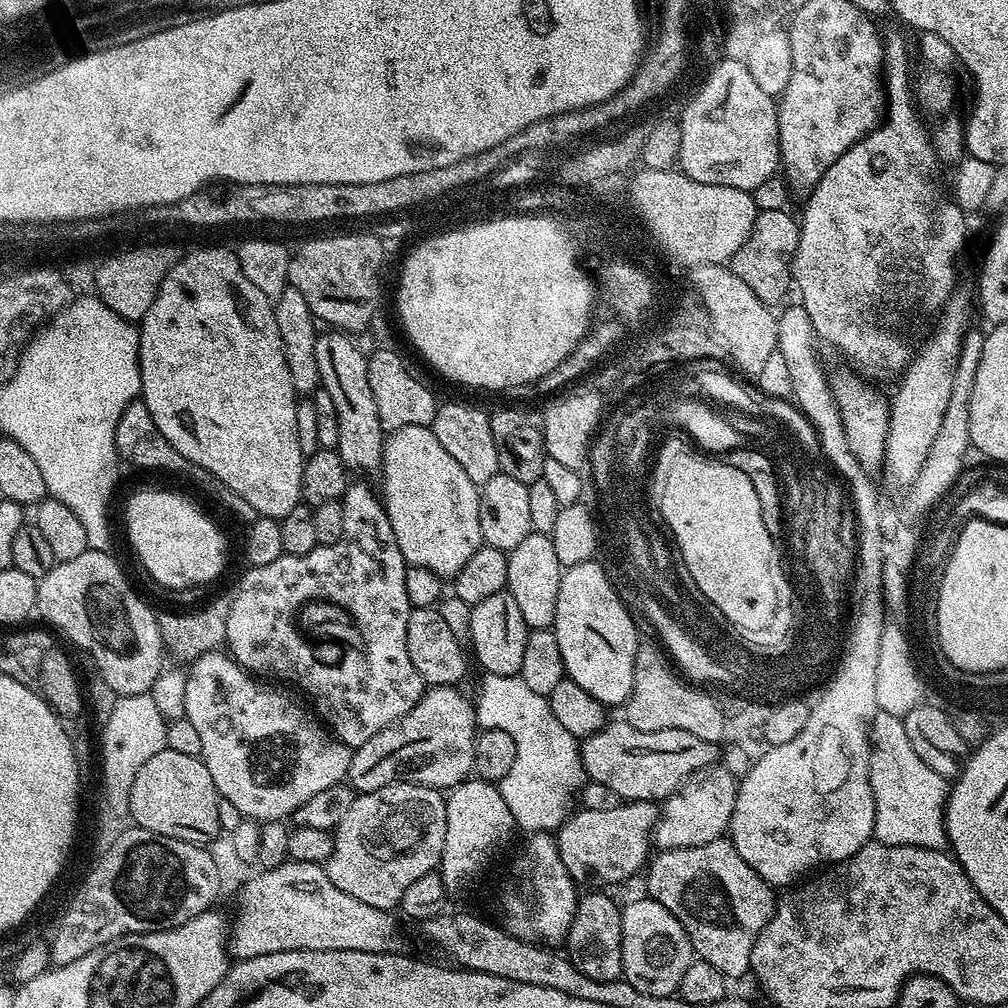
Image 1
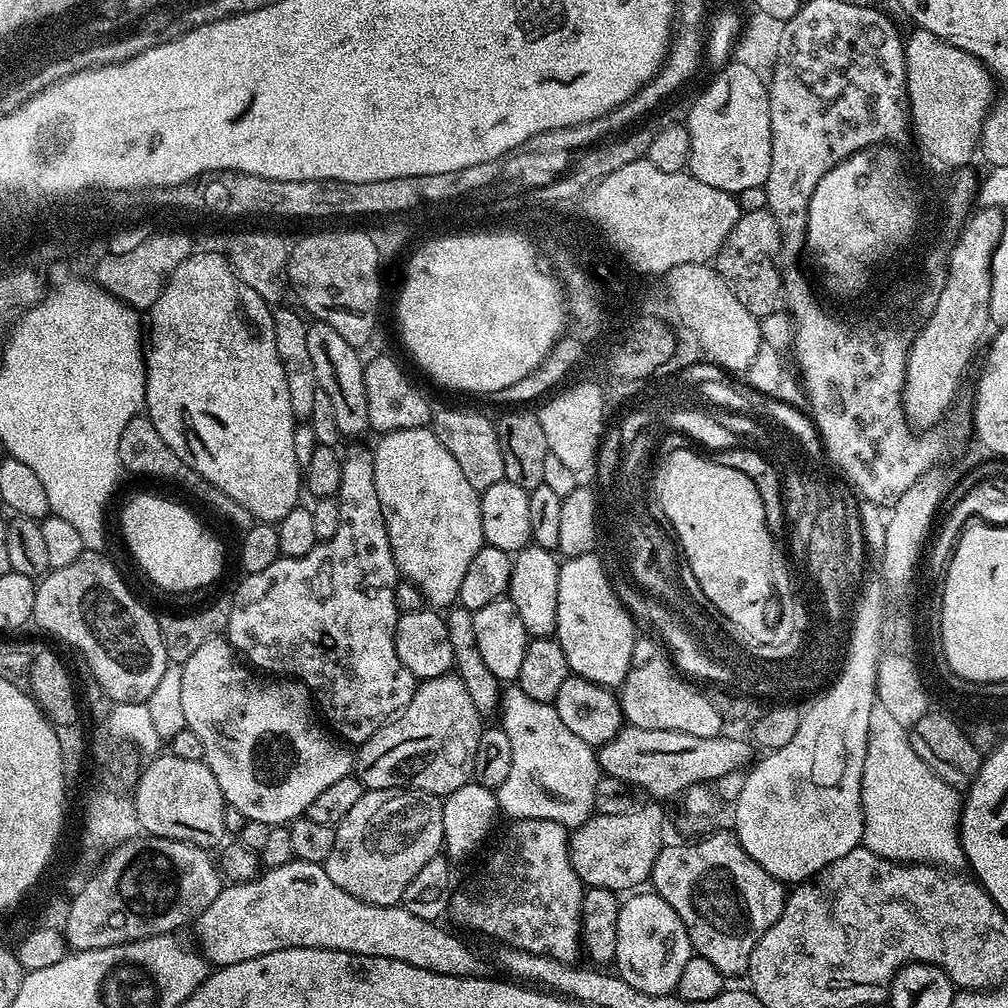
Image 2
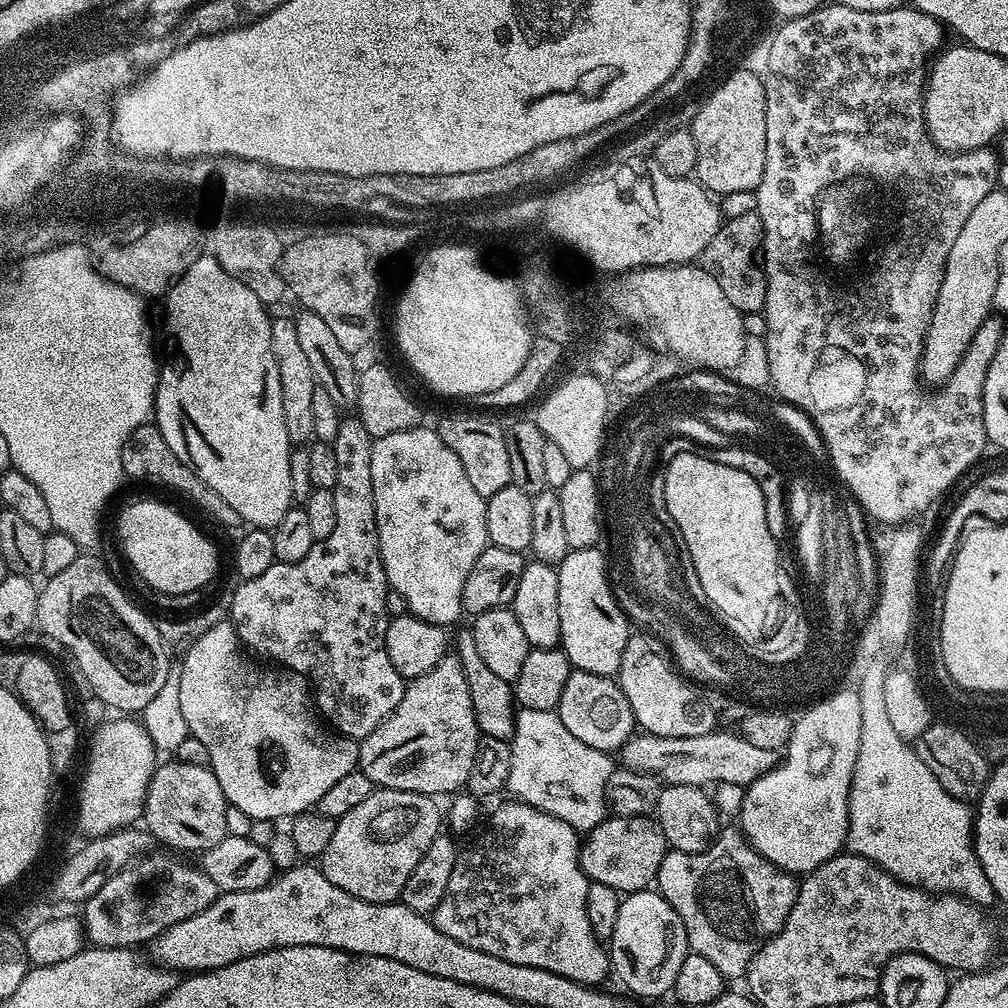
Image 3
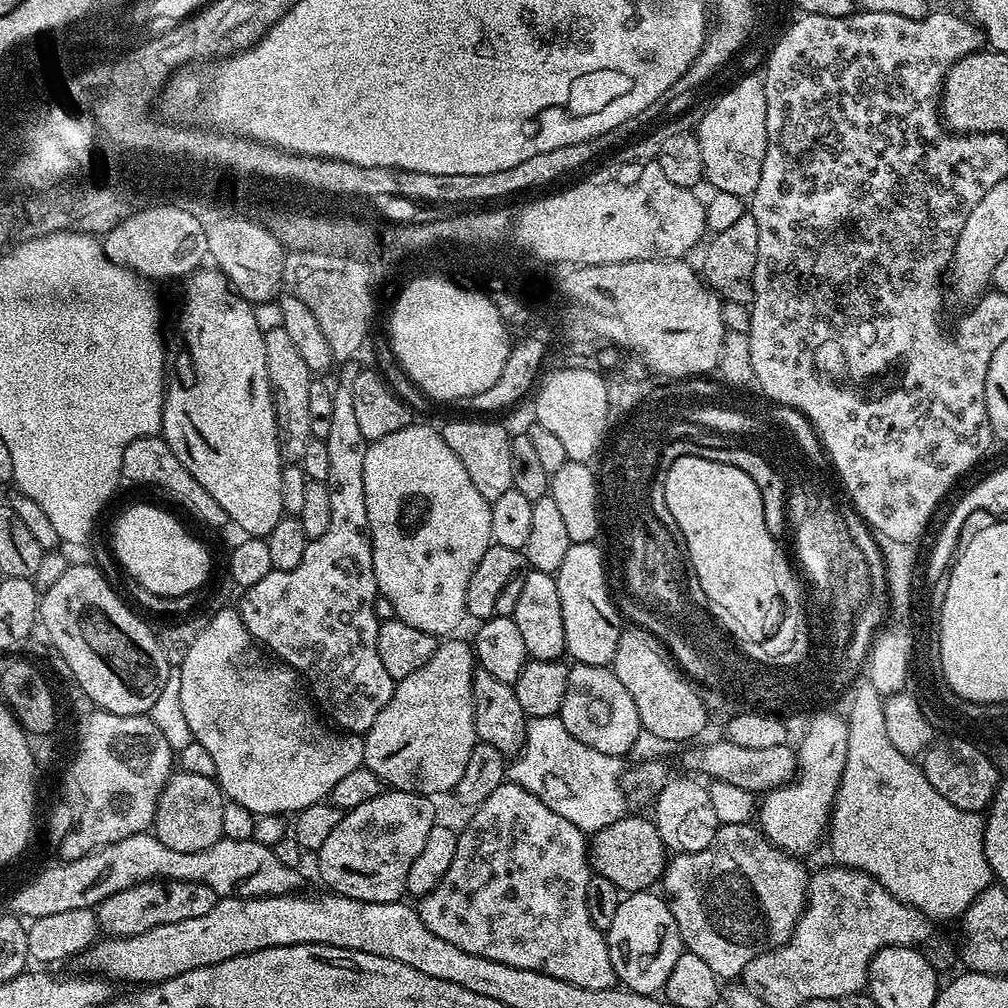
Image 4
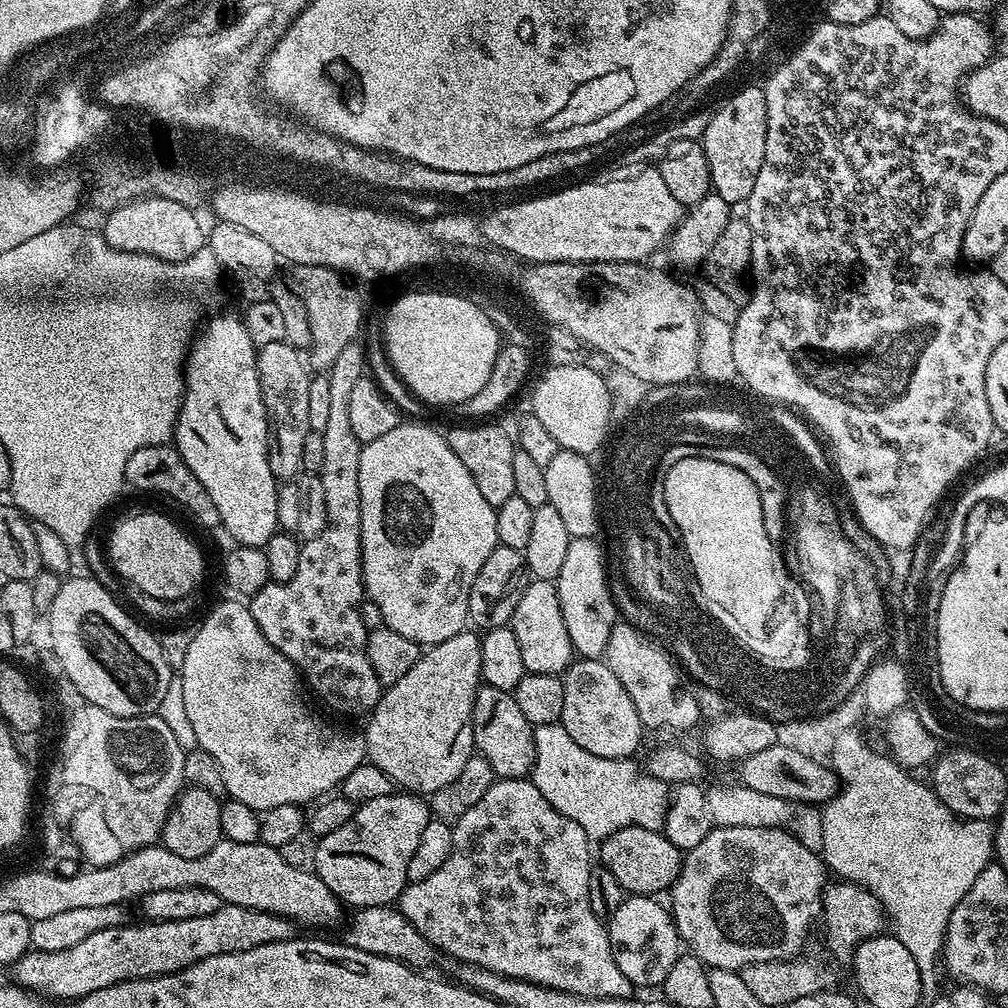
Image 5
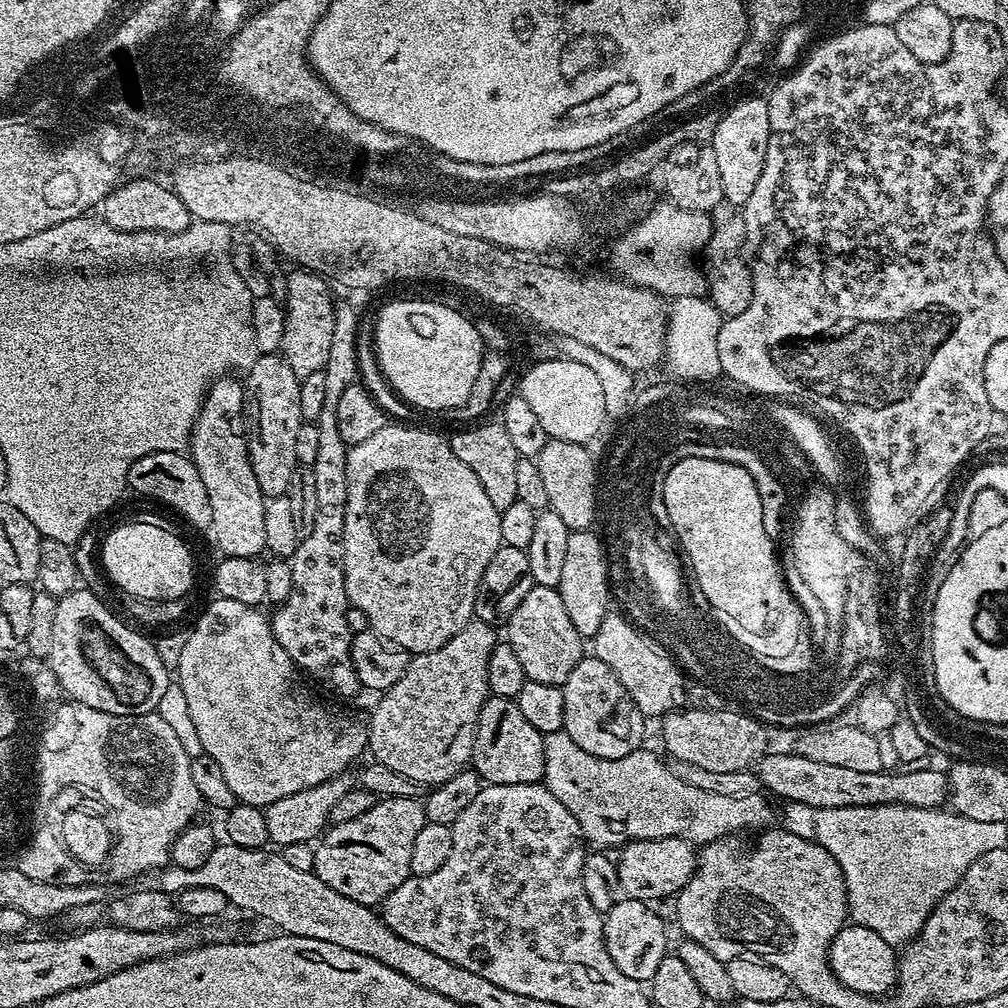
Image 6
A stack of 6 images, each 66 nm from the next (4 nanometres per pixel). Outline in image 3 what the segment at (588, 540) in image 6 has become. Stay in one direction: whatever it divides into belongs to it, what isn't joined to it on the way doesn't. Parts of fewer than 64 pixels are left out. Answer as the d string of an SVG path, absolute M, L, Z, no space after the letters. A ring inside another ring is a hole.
M599 547L573 548L558 565L558 622L560 623L559 647L570 658L573 669L615 677L620 671L622 650L630 635L630 620L619 603L610 583L606 556Z

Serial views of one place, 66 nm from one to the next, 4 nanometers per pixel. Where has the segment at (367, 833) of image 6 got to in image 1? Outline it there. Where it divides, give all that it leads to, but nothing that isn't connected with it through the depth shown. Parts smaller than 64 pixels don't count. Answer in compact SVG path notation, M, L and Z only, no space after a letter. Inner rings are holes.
M398 784L382 786L373 792L359 793L350 806L346 818L334 829L334 854L330 854L326 871L330 882L350 894L350 898L358 898L358 902L366 902L366 906L392 910L397 907L406 894L407 888L422 878L422 874L430 874L440 867L442 846L446 846L446 796L439 788L427 788L421 784Z

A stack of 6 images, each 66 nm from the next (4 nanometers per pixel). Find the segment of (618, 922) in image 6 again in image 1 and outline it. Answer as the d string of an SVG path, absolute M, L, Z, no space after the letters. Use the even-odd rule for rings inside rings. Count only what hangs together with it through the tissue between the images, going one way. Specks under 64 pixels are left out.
M654 899L632 900L623 905L622 918L622 976L651 996L670 996L679 989L682 974L692 965L692 943L678 918Z

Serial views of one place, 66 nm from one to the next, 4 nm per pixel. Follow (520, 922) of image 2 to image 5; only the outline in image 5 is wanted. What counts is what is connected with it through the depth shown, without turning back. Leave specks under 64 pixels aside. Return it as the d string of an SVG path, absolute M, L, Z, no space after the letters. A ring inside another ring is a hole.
M497 779L475 806L470 806L470 810L466 810L466 814L459 816L454 822L452 833L454 834L454 846L450 850L450 858L446 858L446 862L442 862L442 866L438 866L438 870L434 870L434 874L430 874L430 878L411 881L398 897L398 910L407 918L410 926L414 926L414 930L418 930L418 934L422 934L422 938L426 938L426 942L435 946L437 953L444 955L445 952L446 955L453 956L451 958L453 961L494 970L494 974L502 974L515 980L529 980L543 988L553 988L575 996L585 996L586 998L623 996L628 998L633 995L634 986L622 974L622 970L618 970L618 962L614 962L605 921L596 916L594 910L590 910L588 887L590 886L590 870L594 866L593 849L592 852L588 849L590 838L582 830L582 826L578 826L578 822L574 822L569 816L564 815L554 806L550 806L550 802L546 802L546 798L542 798L540 791L533 786L531 779Z

